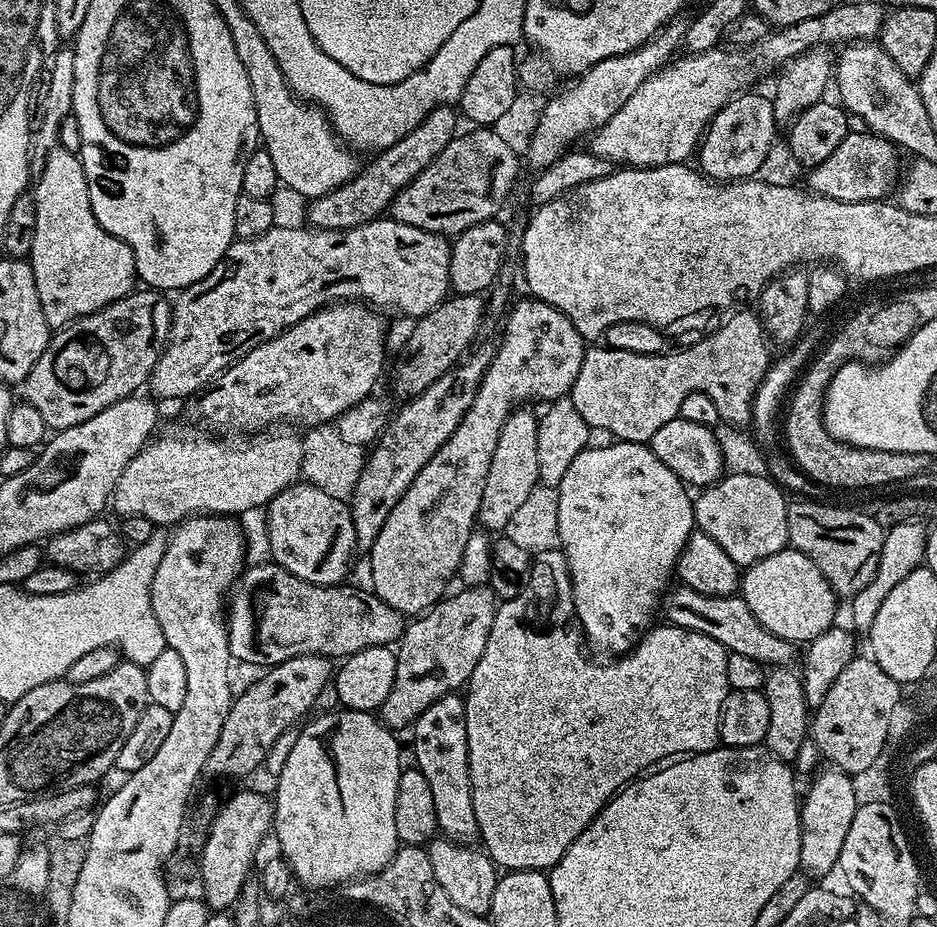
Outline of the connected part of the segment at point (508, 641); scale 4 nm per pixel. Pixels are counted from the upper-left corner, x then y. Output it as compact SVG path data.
M508 600L497 607L494 626L490 626L490 638L486 638L486 650L482 650L482 658L478 666L474 666L474 674L466 685L464 709L470 786L474 798L474 818L478 818L479 843L495 862L497 869L538 872L551 870L562 858L562 854L566 854L574 838L578 838L578 834L582 834L582 830L590 826L592 819L608 805L608 801L641 774L673 758L709 752L718 747L722 706L730 691L726 674L729 651L722 646L722 642L714 642L714 638L692 632L689 628L656 626L640 637L632 651L609 659L612 660L609 664L591 664L587 655L576 656L576 644L572 644L572 636L564 636L564 632L552 632L552 636L532 636L532 632L520 632L520 628L516 628L516 612L512 612L512 608L516 608L516 604L511 604Z

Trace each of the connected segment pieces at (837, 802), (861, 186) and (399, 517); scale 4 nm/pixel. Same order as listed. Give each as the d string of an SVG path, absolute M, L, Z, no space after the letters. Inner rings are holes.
M831 766L825 767L825 772L820 772L812 780L808 793L803 793L800 806L800 868L809 877L824 876L828 871L835 869L840 862L842 842L846 842L846 834L850 831L850 822L854 822L858 803L855 800L852 777L846 772Z
M867 130L849 131L842 142L838 142L834 154L826 158L826 162L811 165L807 187L818 196L834 198L838 202L853 204L867 200L883 201L888 191L893 191L894 185L901 179L901 153L895 144L886 138L877 136ZM893 183L893 184L892 184Z
M535 298L520 300L511 305L507 313L508 321L504 324L504 341L492 353L492 361L478 386L478 394L474 394L474 402L470 410L458 422L458 430L450 434L450 438L418 470L418 478L410 482L406 494L390 510L390 518L378 530L378 538L374 538L374 546L370 549L372 556L371 591L375 592L386 606L394 606L405 617L412 618L423 614L445 595L444 587L448 579L455 577L460 571L462 549L466 546L466 538L477 527L479 502L482 501L482 490L485 489L486 476L490 472L490 462L494 450L498 447L498 433L502 431L502 422L515 408L531 405L531 400L551 402L567 397L571 393L574 382L578 378L578 370L582 370L582 358L586 351L586 341L578 334L574 322L566 318L554 306Z

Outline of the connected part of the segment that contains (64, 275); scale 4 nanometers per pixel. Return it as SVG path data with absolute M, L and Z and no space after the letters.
M60 46L51 53L46 77L49 90L45 113L42 124L35 129L34 143L30 149L30 191L34 198L34 210L38 210L38 226L34 226L30 263L34 270L34 286L38 286L38 302L42 302L42 314L46 314L49 329L59 330L80 316L89 316L91 312L102 310L107 304L113 304L118 298L128 295L137 287L138 277L130 246L114 238L102 227L98 218L94 218L90 190L79 155L60 144L62 118L72 115L74 102L74 51L71 47Z

